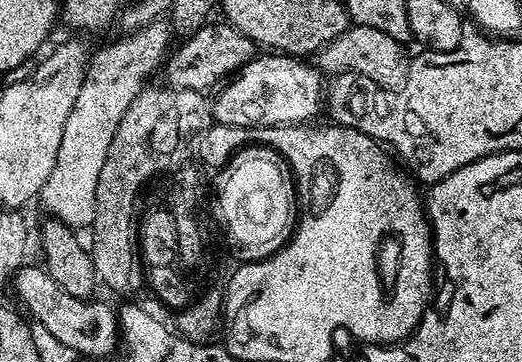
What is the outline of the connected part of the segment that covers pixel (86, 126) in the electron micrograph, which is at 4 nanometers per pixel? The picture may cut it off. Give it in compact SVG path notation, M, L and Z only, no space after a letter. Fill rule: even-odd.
M160 18L149 22L149 26L124 35L124 40L117 40L108 48L90 57L87 73L81 82L81 90L77 93L77 102L73 102L73 110L69 110L69 118L65 122L65 134L61 134L61 150L57 150L57 162L53 162L53 174L39 191L38 203L43 203L48 217L70 224L76 230L86 229L95 221L97 206L97 178L101 178L101 166L105 166L105 158L109 154L109 142L113 142L113 134L117 134L117 126L121 122L121 114L129 110L129 102L148 83L147 75L155 67L164 63L168 55L167 43L171 40L173 28L166 19Z

